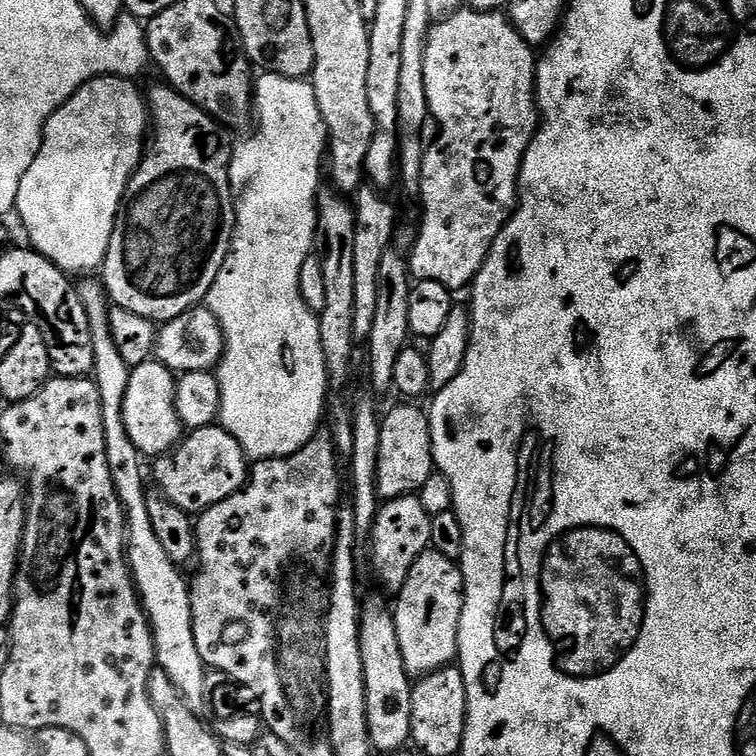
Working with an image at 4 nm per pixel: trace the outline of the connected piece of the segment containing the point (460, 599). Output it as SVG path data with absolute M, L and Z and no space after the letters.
M426 551L410 566L410 574L395 597L394 619L396 621L396 637L404 669L409 677L419 678L431 676L433 672L447 668L457 659L458 626L464 605L464 575L457 561L446 558L446 554Z

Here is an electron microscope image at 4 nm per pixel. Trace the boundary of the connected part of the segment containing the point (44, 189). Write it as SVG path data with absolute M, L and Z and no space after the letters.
M97 78L82 85L50 117L44 125L44 141L40 144L40 153L36 155L30 170L26 170L18 186L14 212L15 215L20 215L20 220L28 231L27 243L65 274L92 274L95 268L97 271L103 265L112 231L121 215L132 175L140 165L142 149L150 132L145 97L136 92L108 92L108 84L107 79Z

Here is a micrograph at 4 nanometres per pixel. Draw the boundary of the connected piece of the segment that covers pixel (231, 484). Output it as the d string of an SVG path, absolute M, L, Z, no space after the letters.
M219 426L189 431L175 447L155 457L153 464L156 465L152 476L160 487L159 495L189 514L205 512L210 506L230 498L244 487L250 476L250 464L239 442Z

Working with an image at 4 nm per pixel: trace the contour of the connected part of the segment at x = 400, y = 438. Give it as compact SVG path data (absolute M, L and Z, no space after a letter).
M404 402L401 408L390 409L388 417L385 415L380 425L375 491L384 502L419 493L419 488L431 478L432 472L434 476L428 417L423 411L420 413L408 404L411 403Z

